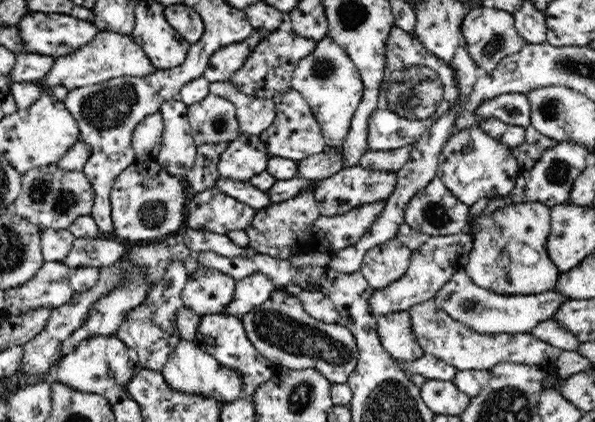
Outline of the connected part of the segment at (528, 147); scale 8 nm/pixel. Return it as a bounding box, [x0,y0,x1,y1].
[510,126,558,170]

